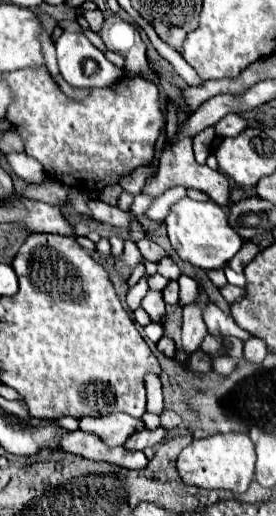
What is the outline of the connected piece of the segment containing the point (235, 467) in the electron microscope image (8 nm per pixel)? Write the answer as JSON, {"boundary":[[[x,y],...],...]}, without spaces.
{"boundary":[[[215,434],[203,440],[191,442],[179,456],[177,456],[177,472],[183,484],[197,486],[205,490],[229,490],[229,492],[245,492],[253,482],[253,468],[255,468],[255,448],[247,434]]]}

